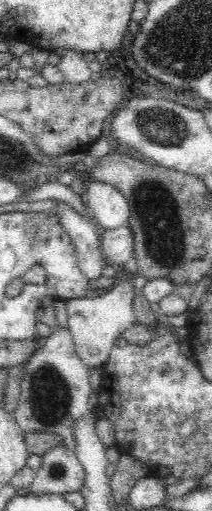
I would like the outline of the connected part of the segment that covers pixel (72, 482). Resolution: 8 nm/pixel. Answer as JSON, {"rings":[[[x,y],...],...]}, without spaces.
{"rings":[[[53,445],[41,455],[40,466],[33,484],[25,490],[31,494],[65,494],[81,490],[83,486],[83,466],[79,464],[75,452],[65,446]]]}

